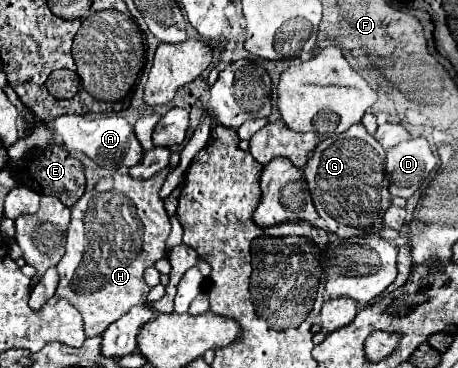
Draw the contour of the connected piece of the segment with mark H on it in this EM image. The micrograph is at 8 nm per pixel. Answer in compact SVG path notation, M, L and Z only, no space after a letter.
M117 170L105 178L101 178L91 192L85 192L71 208L71 222L67 230L67 250L61 262L57 264L59 270L59 298L69 298L69 302L83 314L85 334L87 336L101 336L109 324L119 320L123 314L129 312L131 306L147 302L149 286L143 280L145 268L153 266L157 260L167 256L167 236L171 232L169 216L159 200L159 190L167 178L169 170L161 170L149 180L131 178L125 170Z

